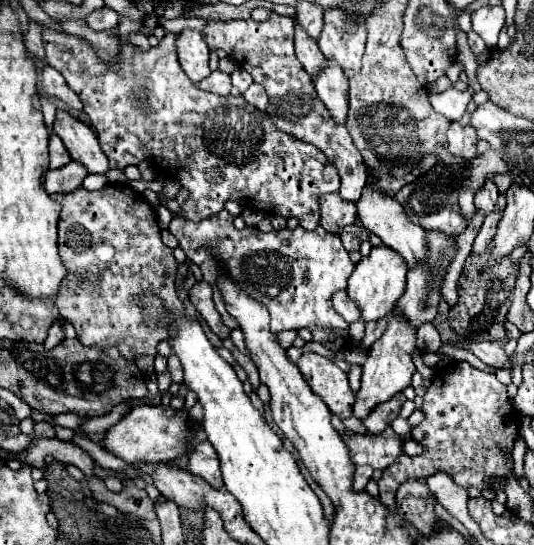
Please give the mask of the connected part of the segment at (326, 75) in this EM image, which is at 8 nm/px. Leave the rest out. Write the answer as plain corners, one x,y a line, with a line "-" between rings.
326,60
324,70
314,80
316,92
320,100
326,104
330,116
338,124
346,124
348,114
348,78
344,70
336,64

